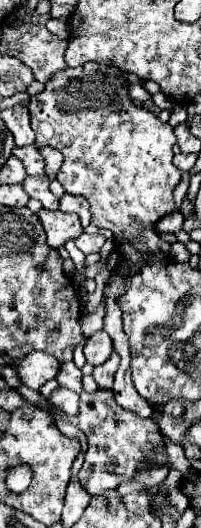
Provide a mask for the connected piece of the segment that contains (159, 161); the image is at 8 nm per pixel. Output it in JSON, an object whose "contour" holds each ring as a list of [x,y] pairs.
{"contour":[[[82,64],[78,68],[66,68],[66,72],[58,72],[58,76],[50,80],[50,84],[46,84],[44,92],[30,98],[28,110],[32,118],[32,128],[36,132],[36,146],[38,148],[52,146],[64,154],[64,164],[56,176],[58,182],[64,186],[68,194],[80,194],[90,202],[94,226],[108,228],[114,232],[116,252],[120,254],[118,268],[128,268],[128,274],[120,274],[118,270],[114,270],[104,286],[104,308],[106,308],[104,330],[114,340],[114,350],[122,358],[116,372],[116,380],[114,380],[114,394],[116,394],[118,404],[122,404],[122,408],[130,408],[138,416],[148,418],[152,414],[152,406],[148,404],[146,398],[142,398],[136,392],[132,384],[128,340],[122,330],[120,308],[116,300],[118,300],[118,294],[124,292],[126,280],[132,274],[136,274],[142,266],[152,264],[154,260],[162,260],[169,256],[171,244],[160,238],[156,224],[166,214],[176,212],[173,191],[181,180],[182,172],[172,162],[174,156],[172,146],[176,144],[174,130],[170,128],[170,124],[160,122],[160,118],[154,116],[152,112],[132,104],[126,92],[126,80],[116,78],[118,72],[120,72],[118,68],[106,68],[104,64]]]}

